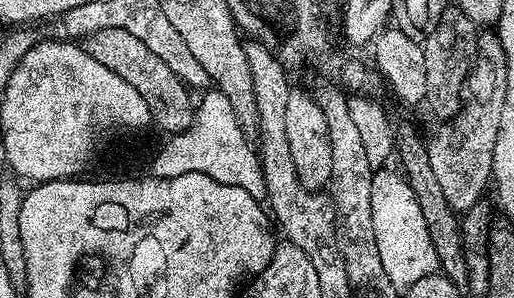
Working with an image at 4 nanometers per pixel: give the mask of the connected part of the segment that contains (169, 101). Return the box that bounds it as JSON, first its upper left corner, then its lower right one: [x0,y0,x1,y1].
[83,28,195,134]

